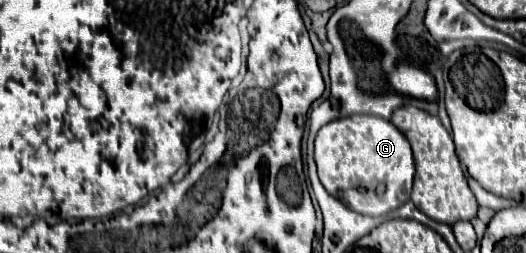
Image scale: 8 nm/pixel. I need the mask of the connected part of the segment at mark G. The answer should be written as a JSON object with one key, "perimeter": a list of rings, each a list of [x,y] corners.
{"perimeter":[[[352,115],[326,123],[316,135],[318,177],[328,193],[348,209],[364,215],[386,215],[410,199],[414,182],[414,157],[408,139],[386,119]]]}

